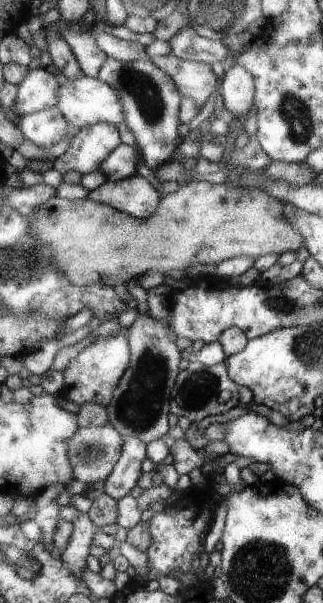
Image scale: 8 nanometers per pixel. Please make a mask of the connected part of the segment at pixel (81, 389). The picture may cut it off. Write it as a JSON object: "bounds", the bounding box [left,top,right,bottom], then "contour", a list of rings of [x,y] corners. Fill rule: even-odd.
{"bounds":[63,333,131,407],"contour":[[[124,333],[94,339],[76,358],[71,360],[63,372],[65,376],[63,397],[78,406],[96,403],[107,407],[115,386],[127,369],[130,359],[131,352]]]}

